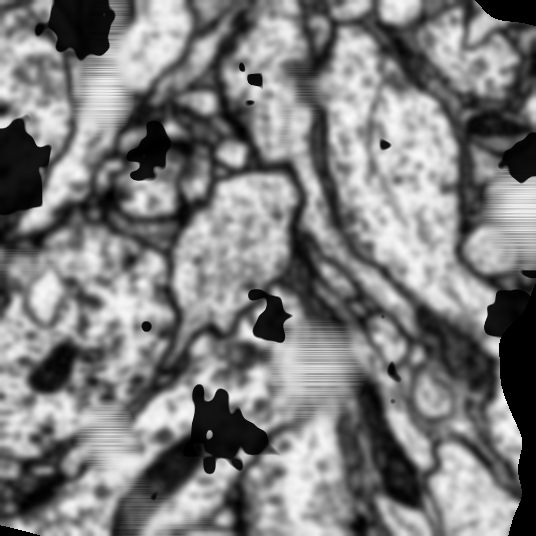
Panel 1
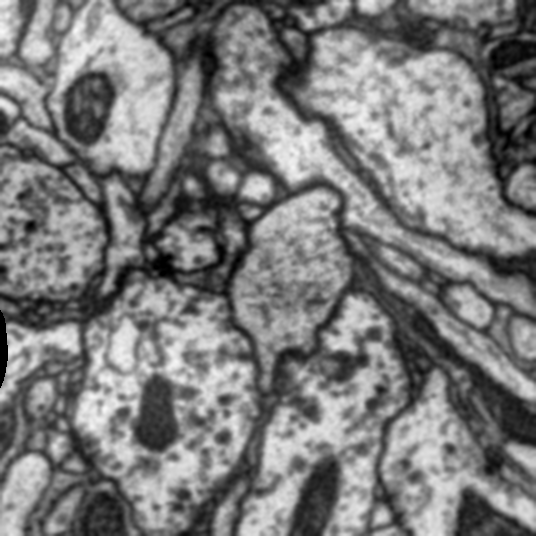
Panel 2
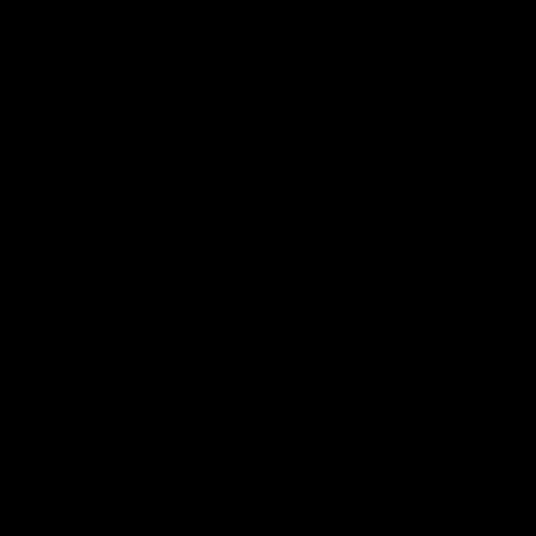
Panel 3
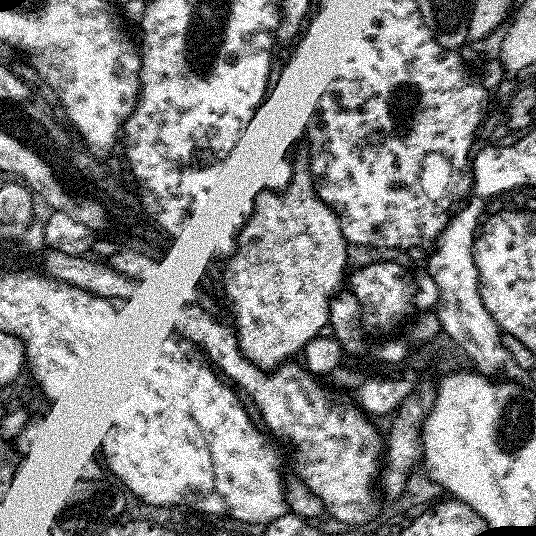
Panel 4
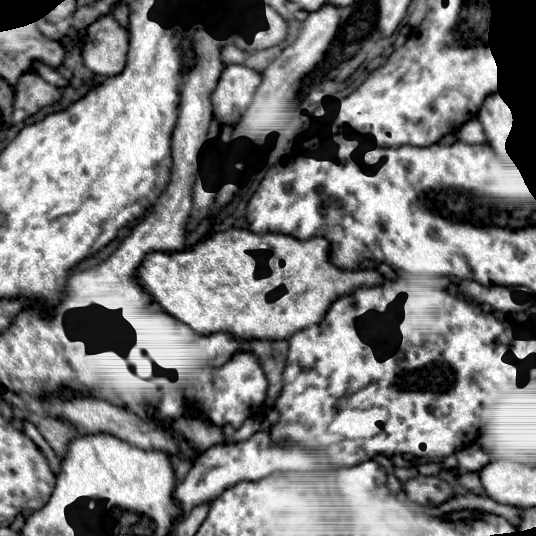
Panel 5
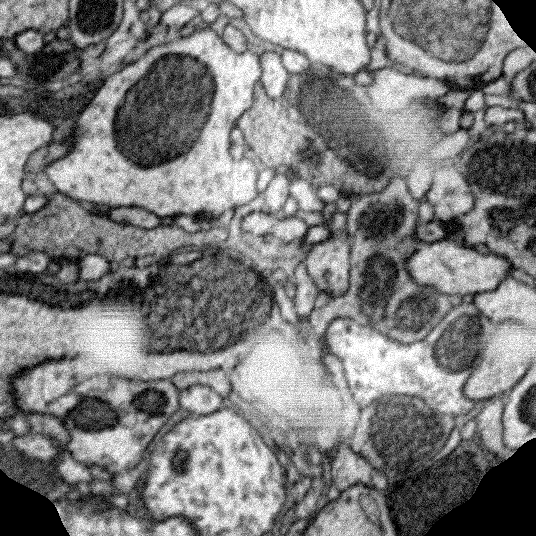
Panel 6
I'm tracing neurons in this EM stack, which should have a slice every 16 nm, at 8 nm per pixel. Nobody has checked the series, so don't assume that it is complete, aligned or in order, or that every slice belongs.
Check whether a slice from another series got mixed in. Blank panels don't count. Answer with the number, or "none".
6

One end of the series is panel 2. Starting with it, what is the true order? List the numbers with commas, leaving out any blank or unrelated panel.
2, 5, 1, 4

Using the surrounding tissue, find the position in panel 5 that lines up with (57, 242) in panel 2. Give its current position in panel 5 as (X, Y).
(260, 529)

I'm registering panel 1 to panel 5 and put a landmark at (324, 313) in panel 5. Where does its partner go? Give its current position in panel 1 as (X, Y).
(172, 301)

